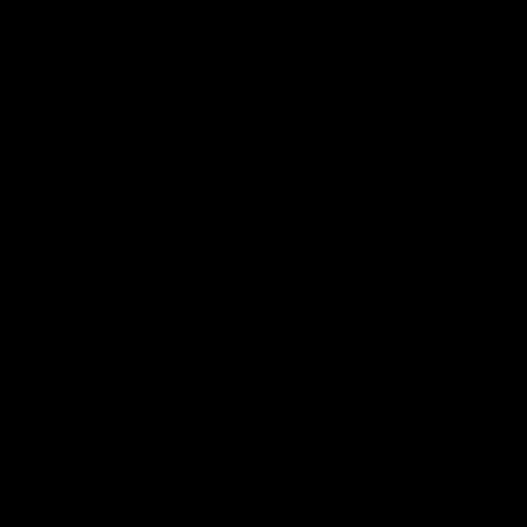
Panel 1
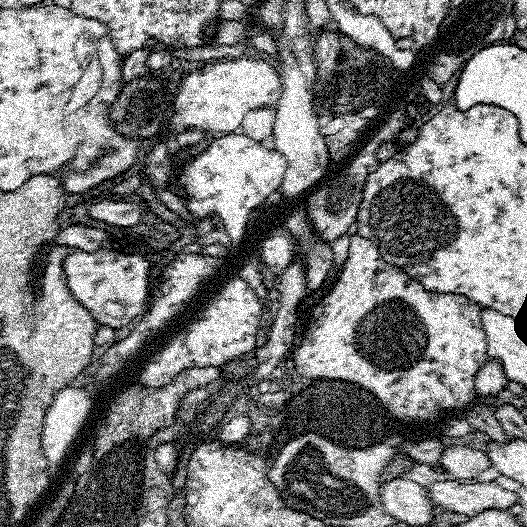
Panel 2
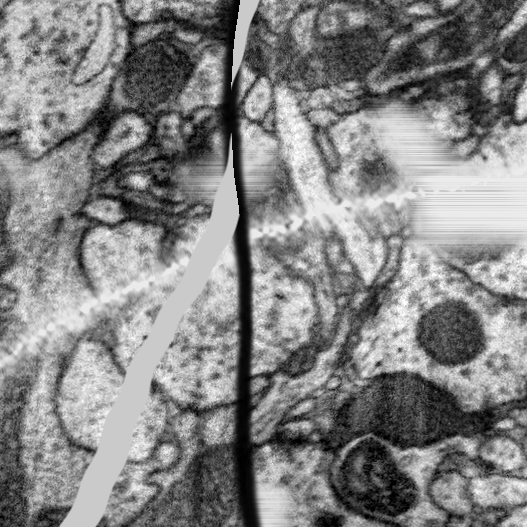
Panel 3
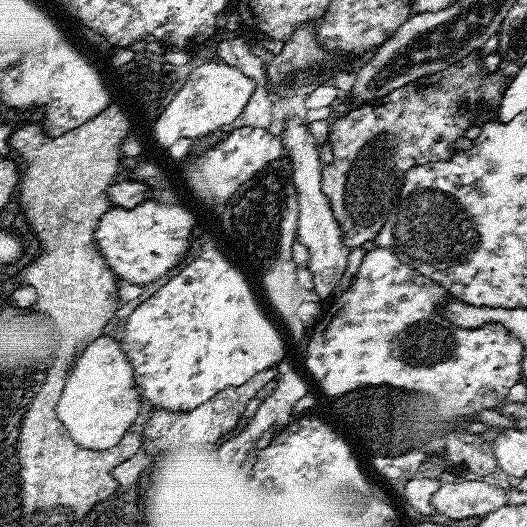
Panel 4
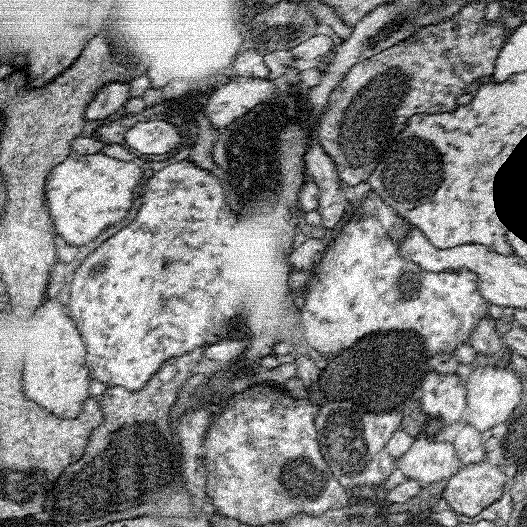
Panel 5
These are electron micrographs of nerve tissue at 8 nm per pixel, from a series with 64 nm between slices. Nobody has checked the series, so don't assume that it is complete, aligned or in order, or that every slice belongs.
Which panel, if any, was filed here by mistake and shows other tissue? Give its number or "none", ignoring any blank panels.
none

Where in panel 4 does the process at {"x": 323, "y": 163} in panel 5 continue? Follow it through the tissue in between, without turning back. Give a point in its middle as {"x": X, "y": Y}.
{"x": 316, "y": 227}

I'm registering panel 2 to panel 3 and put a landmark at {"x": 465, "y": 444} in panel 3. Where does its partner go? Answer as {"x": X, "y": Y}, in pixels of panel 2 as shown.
{"x": 413, "y": 447}

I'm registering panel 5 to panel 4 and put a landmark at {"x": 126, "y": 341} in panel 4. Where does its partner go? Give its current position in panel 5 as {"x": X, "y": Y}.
{"x": 69, "y": 315}

